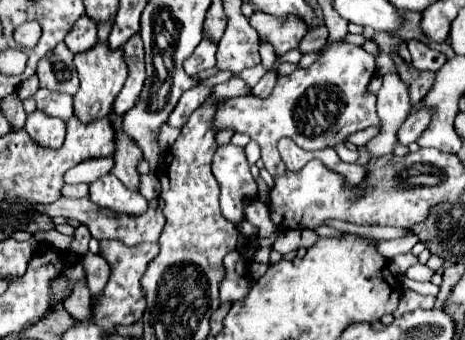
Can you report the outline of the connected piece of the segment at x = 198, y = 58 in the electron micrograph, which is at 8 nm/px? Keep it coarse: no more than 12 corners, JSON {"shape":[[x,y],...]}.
{"shape":[[207,39],[199,43],[191,59],[187,59],[185,71],[197,75],[215,67],[215,43]]}

